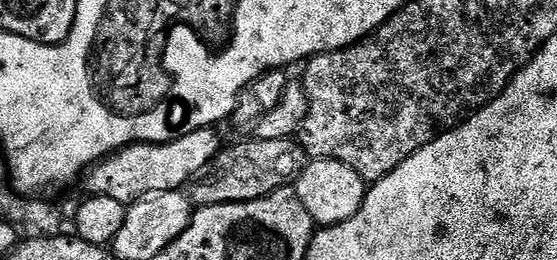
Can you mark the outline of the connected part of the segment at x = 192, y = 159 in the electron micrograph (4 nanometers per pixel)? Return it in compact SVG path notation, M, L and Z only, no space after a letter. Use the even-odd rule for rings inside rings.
M215 128L190 131L190 135L182 135L173 141L167 141L164 145L145 145L137 143L128 145L124 149L118 149L108 154L102 161L97 161L91 169L87 170L83 178L87 192L94 197L106 199L118 199L125 207L144 201L148 197L155 197L158 193L175 193L183 190L193 179L199 178L207 170L208 164L214 160L216 154L222 148L220 137Z

